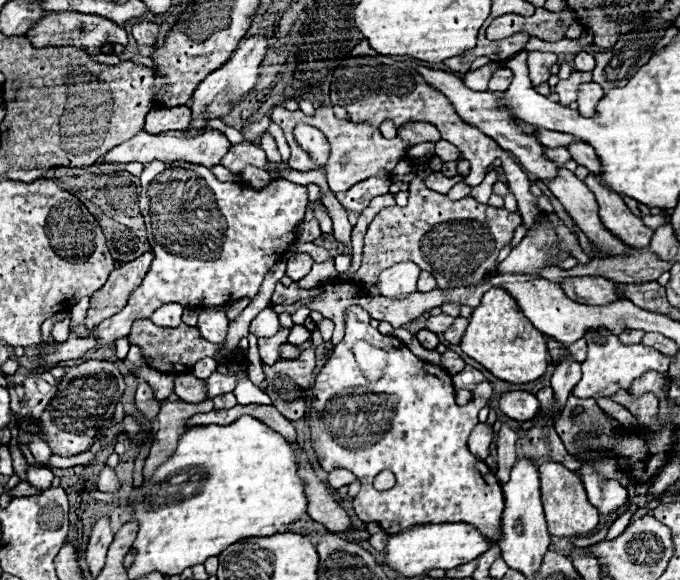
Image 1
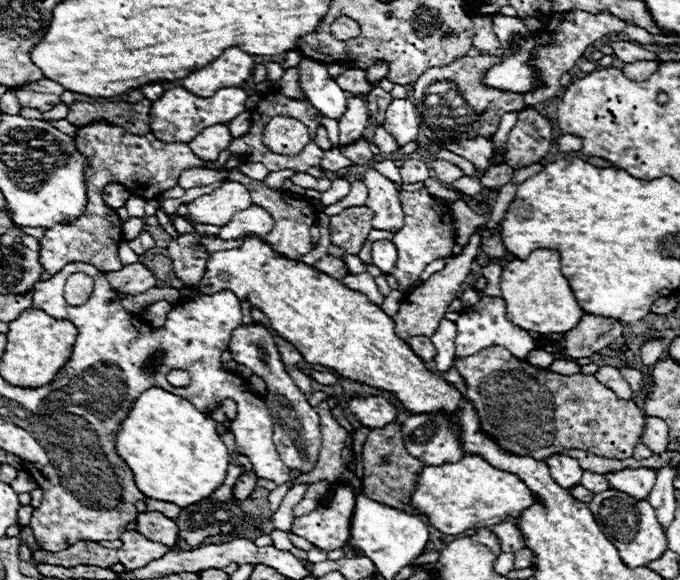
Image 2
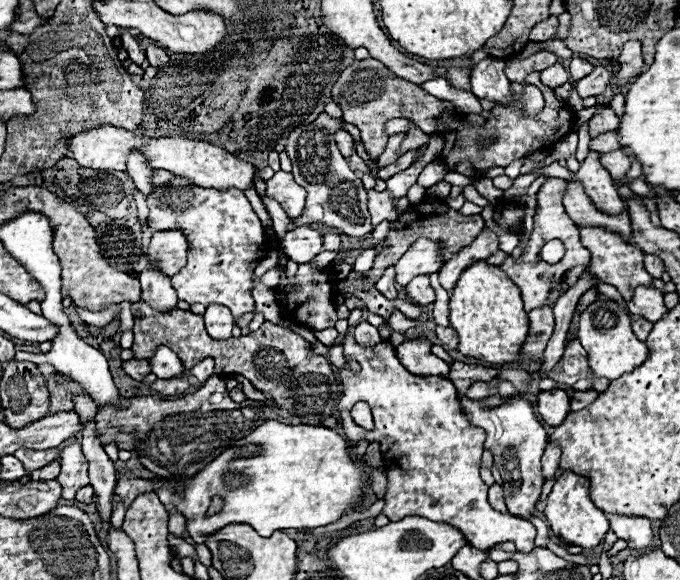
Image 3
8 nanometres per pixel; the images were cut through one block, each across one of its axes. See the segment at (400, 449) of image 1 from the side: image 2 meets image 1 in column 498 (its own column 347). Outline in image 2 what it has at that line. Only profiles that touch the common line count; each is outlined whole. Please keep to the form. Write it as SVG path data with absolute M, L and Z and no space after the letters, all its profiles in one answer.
M340 484L334 490L328 508L316 508L306 516L294 518L292 532L306 538L320 550L344 548L350 538L350 518L354 514L356 494L350 484Z

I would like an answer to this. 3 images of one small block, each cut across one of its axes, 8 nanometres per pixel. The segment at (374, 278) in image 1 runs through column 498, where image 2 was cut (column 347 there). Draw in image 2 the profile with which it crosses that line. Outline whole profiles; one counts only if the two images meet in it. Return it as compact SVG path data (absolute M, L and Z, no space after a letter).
M350 206L344 212L330 218L332 244L346 248L350 254L358 254L368 232L372 230L374 212L368 206Z

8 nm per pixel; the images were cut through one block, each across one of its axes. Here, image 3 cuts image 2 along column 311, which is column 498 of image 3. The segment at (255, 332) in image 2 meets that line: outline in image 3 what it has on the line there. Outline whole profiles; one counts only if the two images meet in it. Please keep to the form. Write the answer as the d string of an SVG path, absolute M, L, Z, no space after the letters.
M520 394L504 400L500 406L494 408L484 408L484 402L486 398L470 400L466 396L460 396L460 406L470 424L486 432L484 450L490 450L494 454L494 464L504 478L504 500L508 510L520 518L532 516L532 510L540 498L540 488L544 484L540 458L548 446L548 434L536 418L532 402L524 400Z

